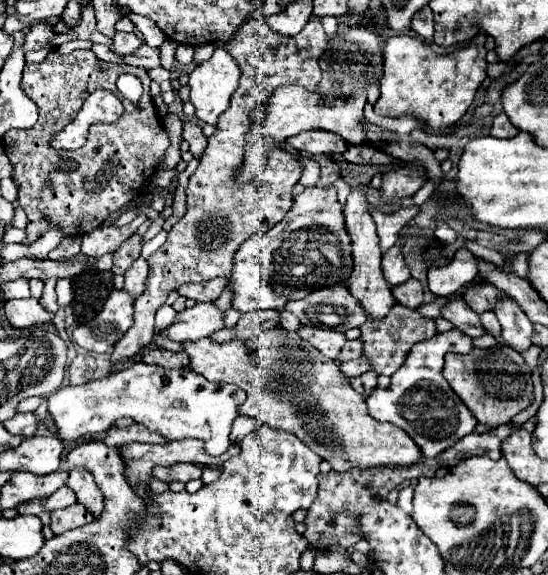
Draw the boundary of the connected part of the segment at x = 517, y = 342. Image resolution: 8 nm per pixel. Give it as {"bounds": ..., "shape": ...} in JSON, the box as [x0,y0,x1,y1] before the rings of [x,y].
{"bounds":[494,295,532,353],"shape":[[[504,295],[504,299],[494,307],[494,313],[502,325],[502,339],[508,347],[512,347],[518,353],[524,353],[532,345],[532,321],[526,317],[526,313]]]}

